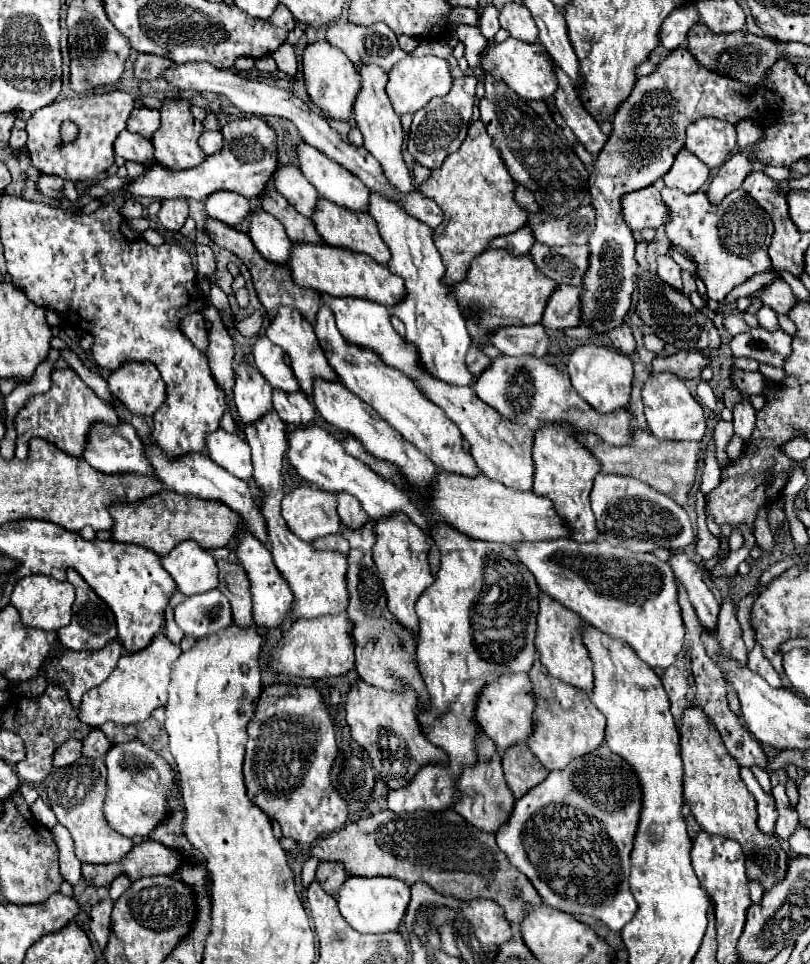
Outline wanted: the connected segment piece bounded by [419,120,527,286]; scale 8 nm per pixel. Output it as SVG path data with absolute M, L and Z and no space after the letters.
M473 122L461 148L453 156L447 156L441 168L431 170L429 180L419 186L419 192L435 200L445 216L445 220L433 230L433 242L447 266L445 276L441 278L443 284L455 286L465 280L469 262L485 252L491 240L517 232L527 224L527 212L515 204L513 188L515 182L505 170L483 122Z

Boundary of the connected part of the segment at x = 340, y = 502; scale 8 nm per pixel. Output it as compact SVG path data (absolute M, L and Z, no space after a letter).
M345 492L337 494L337 512L339 512L341 522L345 522L347 528L361 528L369 520L369 516L365 516L359 500Z

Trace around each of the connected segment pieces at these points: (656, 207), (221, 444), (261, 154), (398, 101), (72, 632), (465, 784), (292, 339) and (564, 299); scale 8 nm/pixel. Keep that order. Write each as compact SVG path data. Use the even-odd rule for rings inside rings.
M655 186L631 192L623 196L623 218L631 230L641 232L643 228L661 228L669 222L669 206L661 200Z
M215 430L207 436L205 452L211 460L215 460L221 468L225 468L229 474L249 480L253 474L251 466L251 452L249 444L235 434L229 434L225 430Z
M241 118L227 122L223 126L225 142L223 150L207 156L197 168L189 168L185 172L171 172L161 164L149 166L139 178L129 180L129 188L121 192L131 194L135 198L193 198L205 200L209 194L217 190L231 190L245 198L259 196L265 184L269 182L273 168L277 168L277 148L275 148L275 132L259 118Z
M425 56L425 58L403 58L391 72L389 72L389 82L387 82L387 96L393 104L393 110L403 116L403 114L415 114L421 110L429 100L437 96L445 96L451 90L451 74L449 74L449 64L441 58L435 56Z
M69 570L67 572L67 580L75 586L75 604L73 604L73 618L71 624L61 628L59 634L59 642L63 646L67 646L69 650L97 650L103 648L109 640L117 638L117 628L115 628L115 616L111 612L111 608L93 592L93 588L89 588L89 584L85 584L85 580L81 580L81 574L77 570Z
M483 732L481 736L477 736L477 752L479 752L477 764L473 768L465 768L465 772L459 778L457 786L461 790L461 800L455 804L455 812L461 814L469 824L485 832L497 832L497 828L509 818L515 800L503 778L501 756L497 754L495 744Z
M279 308L277 316L271 320L271 324L267 326L267 338L281 346L283 352L289 354L291 358L291 368L299 380L299 386L305 394L311 394L313 390L313 378L323 378L323 380L337 380L337 374L333 372L333 368L329 366L329 362L323 356L321 346L317 344L317 336L313 332L313 326L303 318L301 312L297 312L295 308Z
M559 286L549 296L541 324L551 330L567 330L581 324L579 312L581 286Z

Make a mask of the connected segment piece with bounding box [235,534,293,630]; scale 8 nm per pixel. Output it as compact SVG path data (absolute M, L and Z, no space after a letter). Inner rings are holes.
M245 534L239 540L239 546L235 548L235 554L241 562L241 566L247 572L247 578L251 582L251 594L253 594L253 618L257 624L265 626L265 628L275 628L279 626L287 616L289 616L289 606L293 602L293 594L287 586L287 582L283 580L283 576L277 572L273 560L271 560L271 552L265 544L261 544L255 536Z

